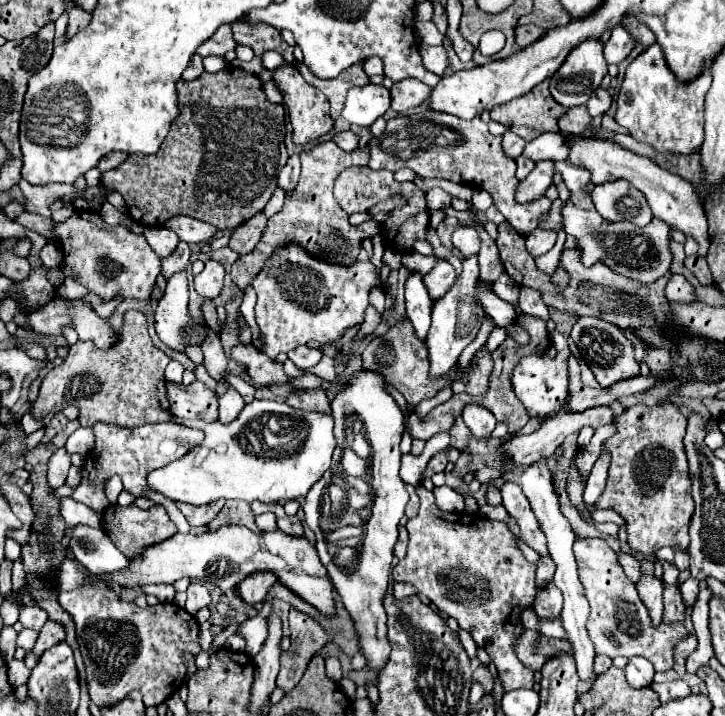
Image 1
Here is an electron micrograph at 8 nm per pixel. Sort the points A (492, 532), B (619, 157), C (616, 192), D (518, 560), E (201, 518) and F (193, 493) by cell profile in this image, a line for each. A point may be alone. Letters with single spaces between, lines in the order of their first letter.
A D
B
C
E
F

